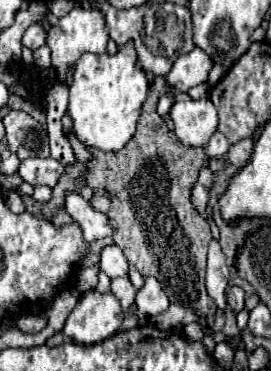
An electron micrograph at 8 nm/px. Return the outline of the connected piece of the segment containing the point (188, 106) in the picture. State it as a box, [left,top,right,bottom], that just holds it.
[168,89,218,147]

